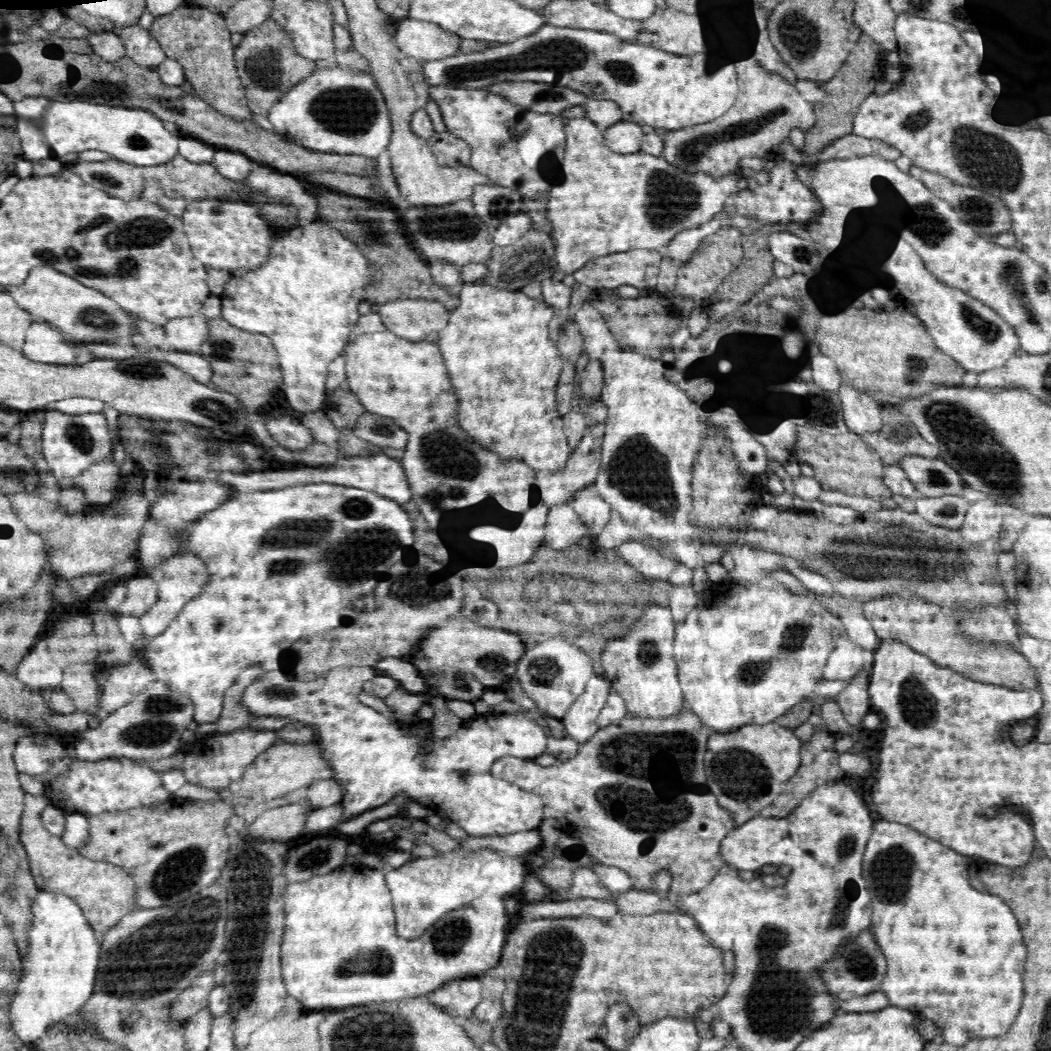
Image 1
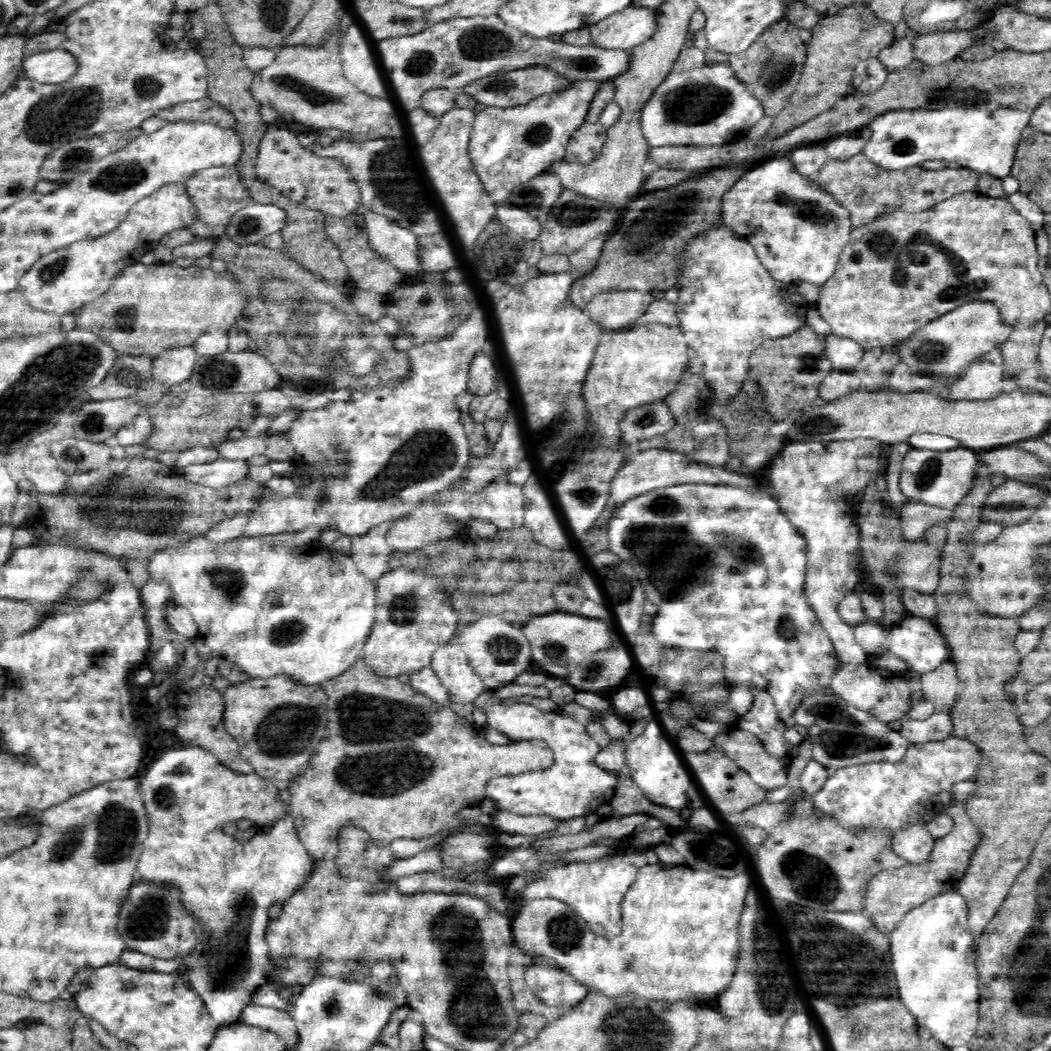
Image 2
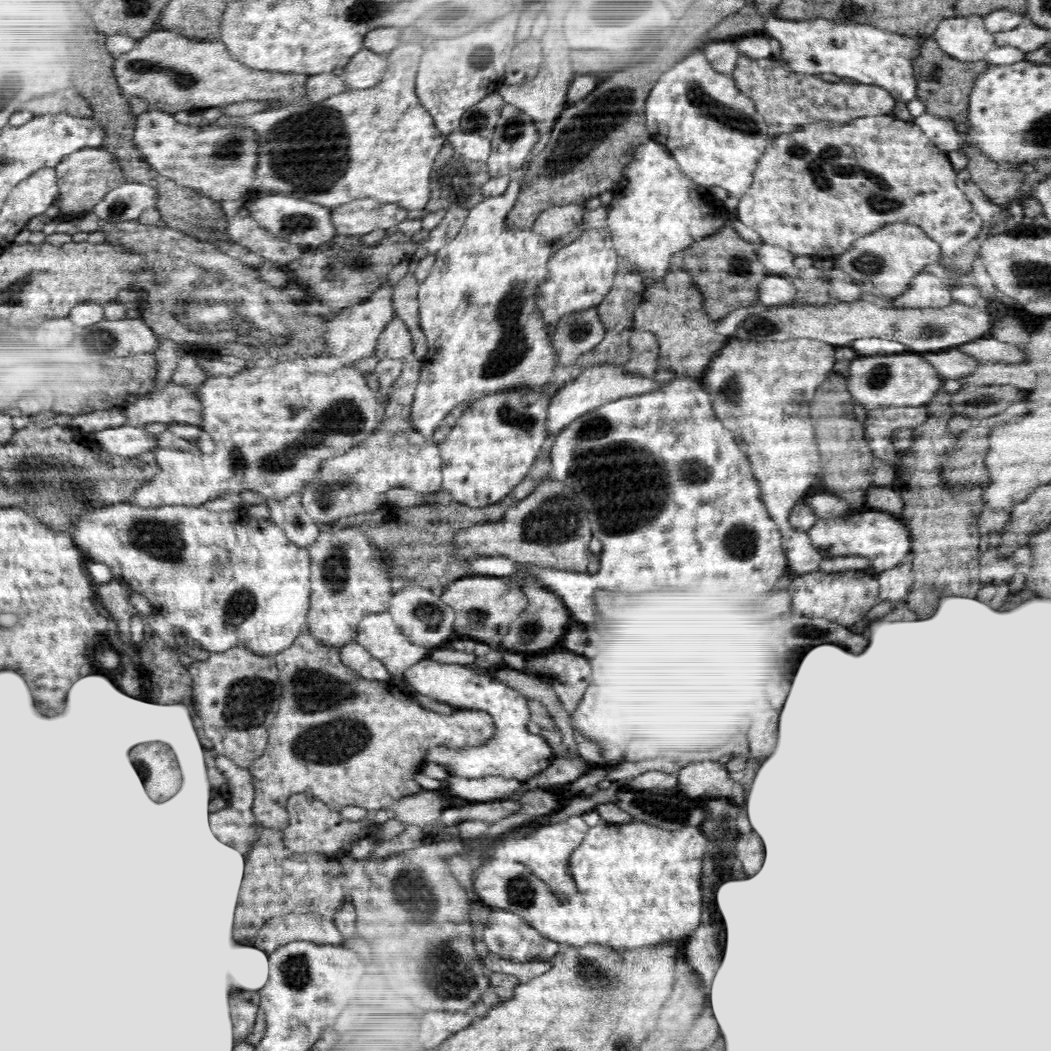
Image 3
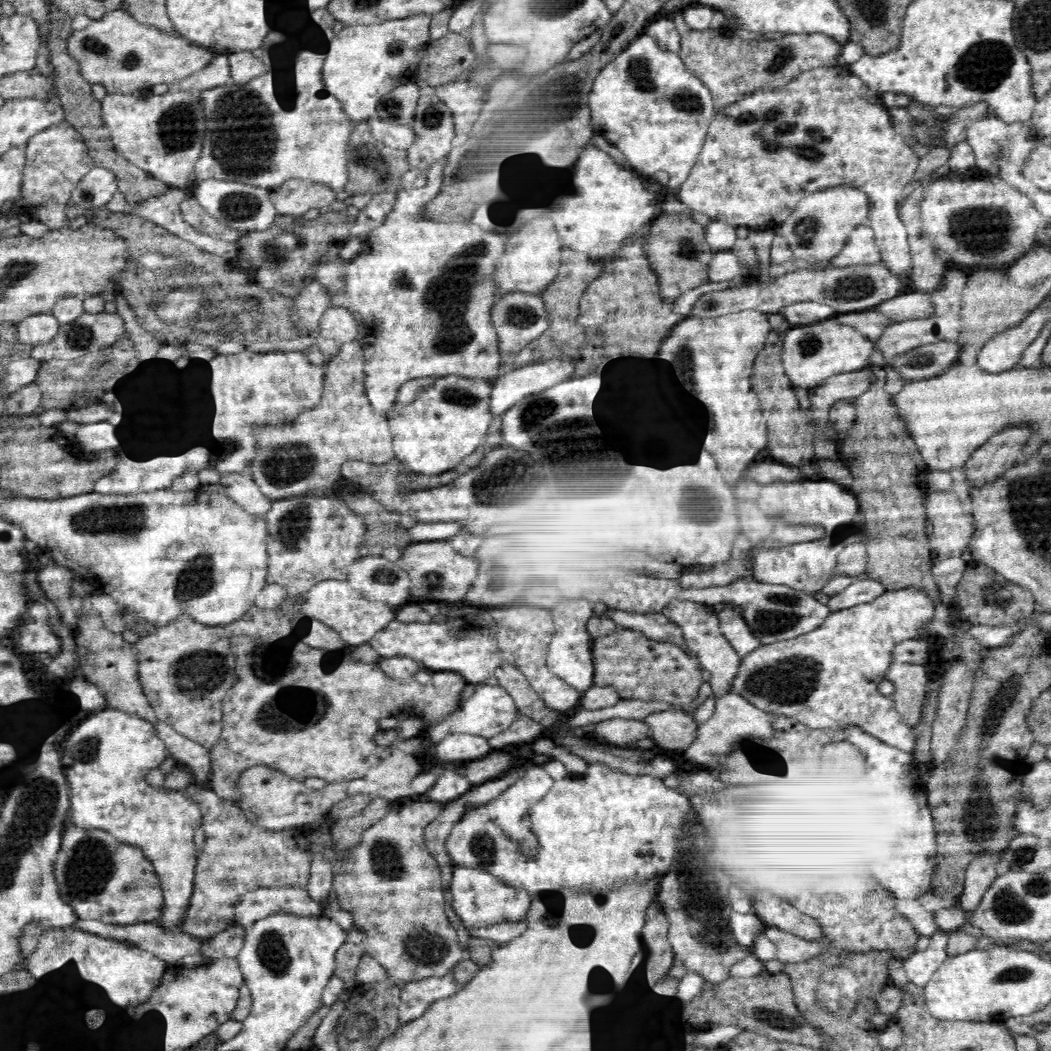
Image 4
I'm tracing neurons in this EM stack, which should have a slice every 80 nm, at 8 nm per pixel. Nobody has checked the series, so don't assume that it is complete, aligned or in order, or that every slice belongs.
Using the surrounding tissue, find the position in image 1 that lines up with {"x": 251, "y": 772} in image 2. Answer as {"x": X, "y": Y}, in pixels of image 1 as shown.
{"x": 767, "y": 814}

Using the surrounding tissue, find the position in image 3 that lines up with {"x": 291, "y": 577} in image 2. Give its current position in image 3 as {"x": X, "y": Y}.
{"x": 226, "y": 548}

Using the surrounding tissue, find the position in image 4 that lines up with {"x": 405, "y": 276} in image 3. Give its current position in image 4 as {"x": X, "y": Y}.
{"x": 337, "y": 255}

